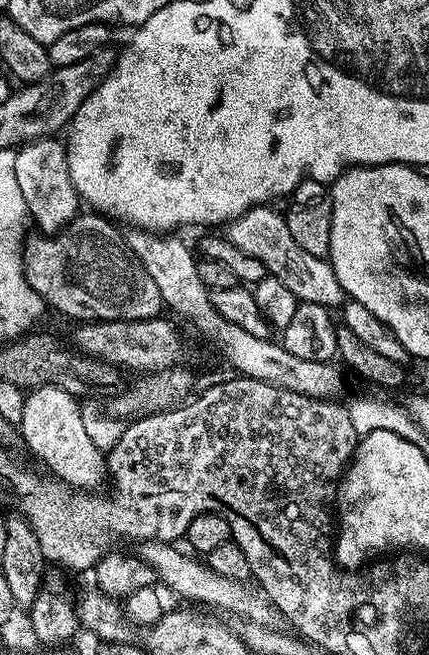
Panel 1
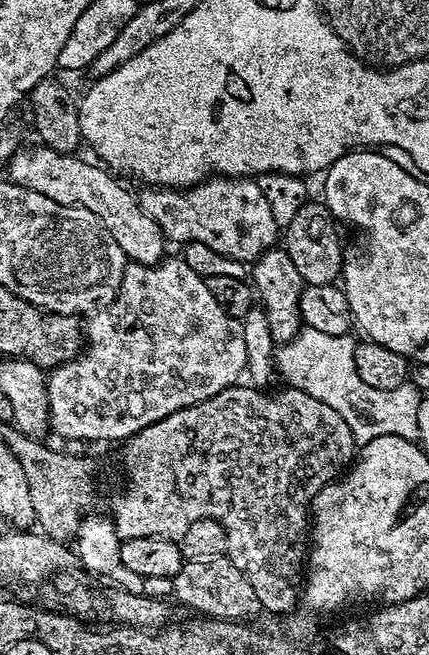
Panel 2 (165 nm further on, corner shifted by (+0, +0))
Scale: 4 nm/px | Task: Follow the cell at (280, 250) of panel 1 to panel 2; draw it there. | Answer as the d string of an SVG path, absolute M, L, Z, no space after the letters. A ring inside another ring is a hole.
M213 175L191 188L148 186L143 191L138 196L142 210L158 222L169 241L177 240L177 245L203 242L223 256L255 262L277 243L277 224L255 179Z

